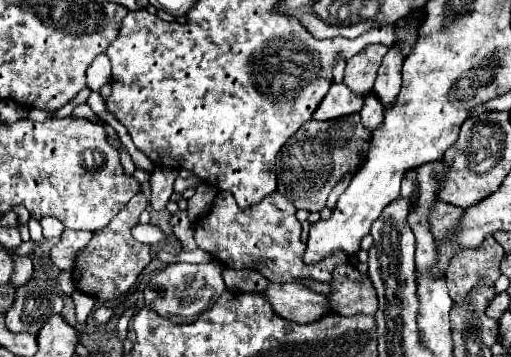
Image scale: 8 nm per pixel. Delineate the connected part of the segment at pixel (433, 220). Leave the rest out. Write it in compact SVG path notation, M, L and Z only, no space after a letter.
M435 199L431 215L429 215L433 237L443 235L443 231L451 231L451 227L455 227L455 223L459 223L459 215L463 215L461 207L441 203L439 199Z

